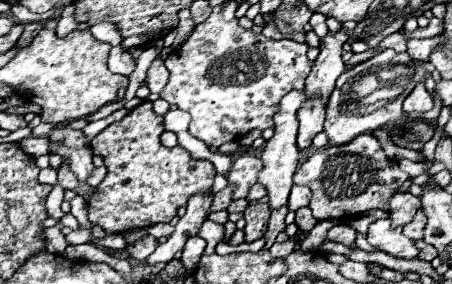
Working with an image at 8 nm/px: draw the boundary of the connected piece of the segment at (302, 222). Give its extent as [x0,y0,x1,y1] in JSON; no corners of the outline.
[295,207,317,231]

